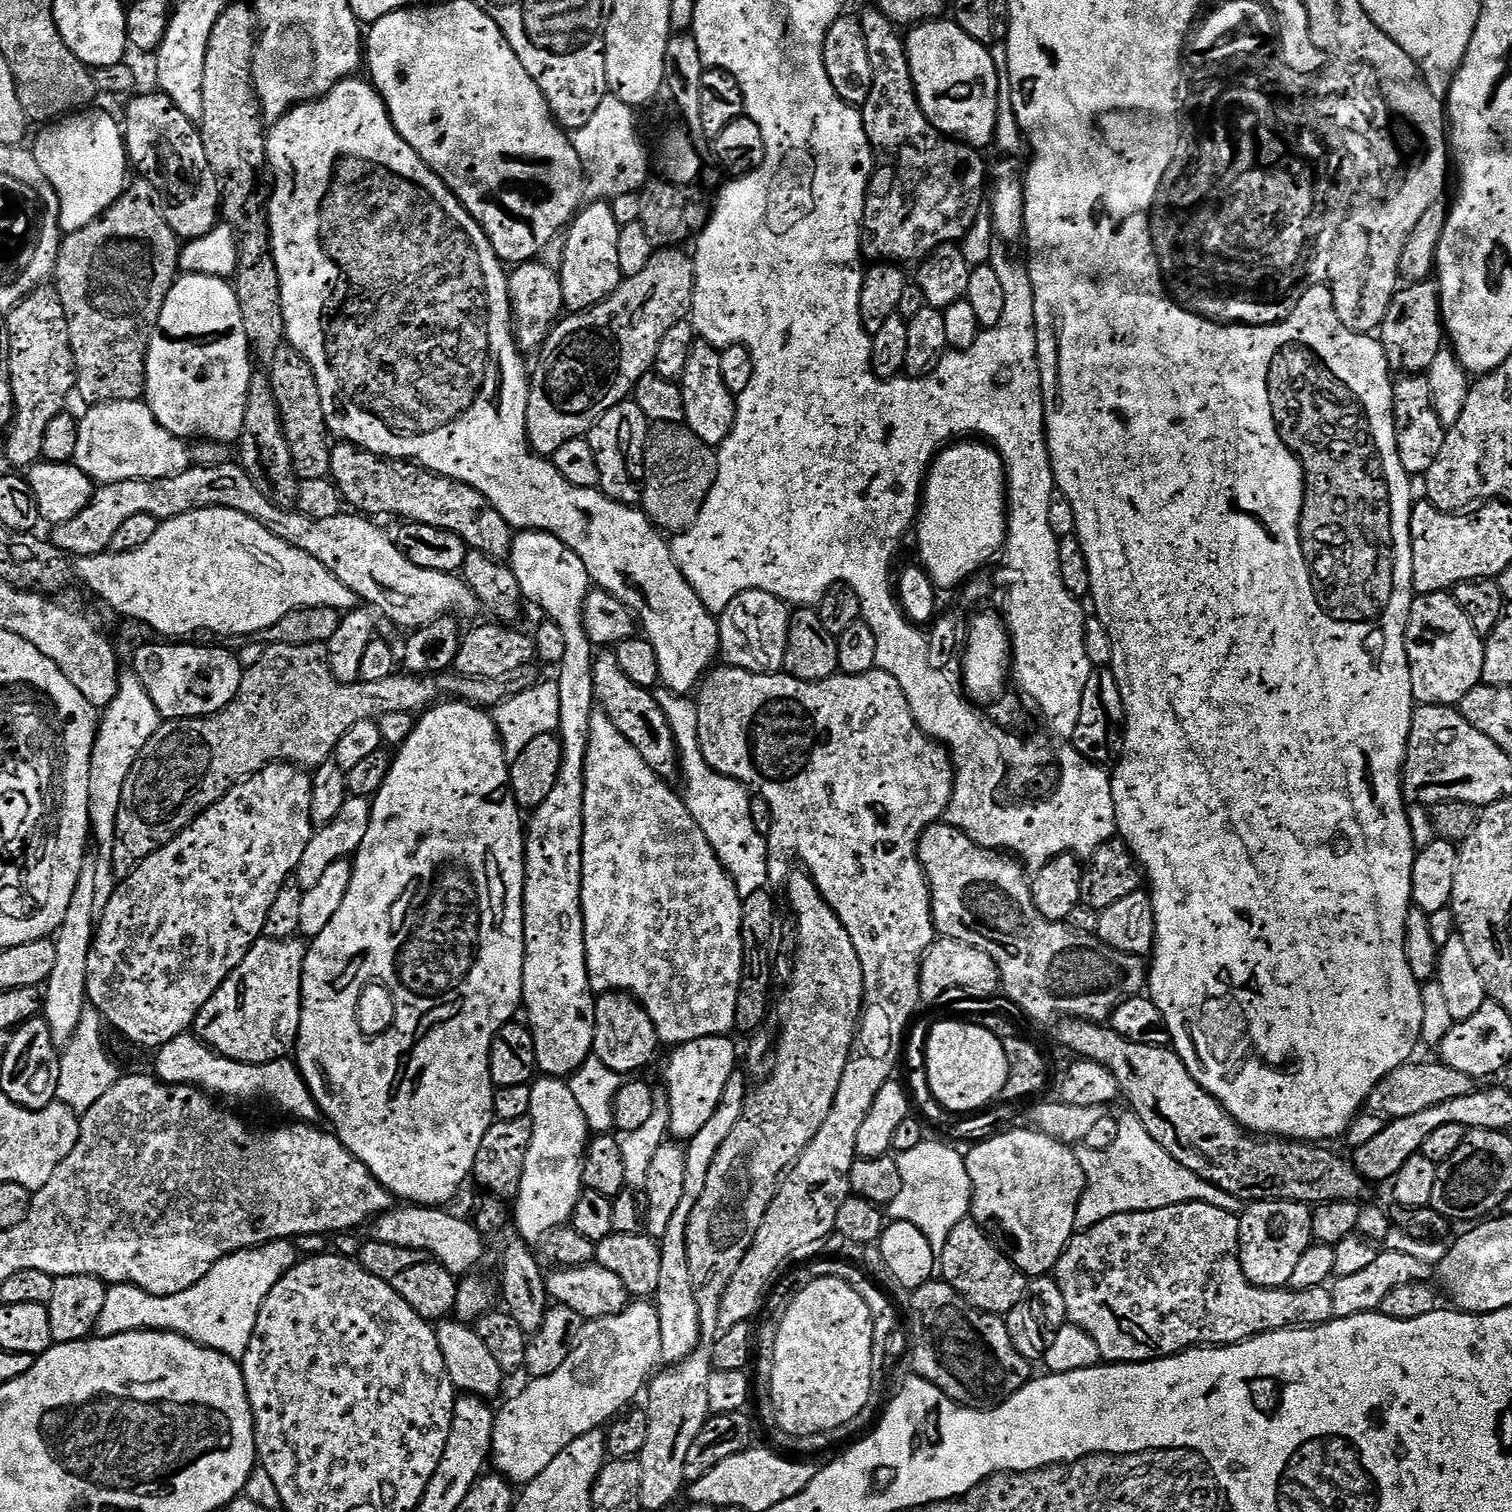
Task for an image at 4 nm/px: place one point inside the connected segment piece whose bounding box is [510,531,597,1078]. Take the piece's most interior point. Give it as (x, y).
(560, 1002)

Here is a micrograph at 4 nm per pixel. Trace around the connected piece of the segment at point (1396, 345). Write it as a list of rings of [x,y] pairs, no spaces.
[[[1427,278],[1423,282],[1411,283],[1398,289],[1378,329],[1378,339],[1391,371],[1400,374],[1426,372],[1436,354],[1444,348],[1439,284]]]

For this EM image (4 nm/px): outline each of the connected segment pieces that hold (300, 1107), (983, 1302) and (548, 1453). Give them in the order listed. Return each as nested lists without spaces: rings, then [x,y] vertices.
[[[192,1034],[174,1038],[160,1045],[156,1056],[156,1079],[164,1084],[191,1084],[213,1097],[225,1096],[228,1100],[273,1100],[297,1121],[312,1122],[318,1116],[316,1102],[308,1093],[306,1082],[300,1077],[300,1069],[291,1059],[271,1060],[268,1064],[243,1064],[212,1051],[203,1040]]]
[[[970,1216],[965,1217],[950,1230],[946,1245],[938,1253],[938,1270],[945,1280],[966,1298],[971,1309],[989,1315],[1004,1316],[1021,1300],[1029,1279],[1016,1276],[1011,1260],[990,1240],[991,1237],[976,1220]]]
[[[632,1302],[618,1314],[581,1323],[580,1334],[566,1362],[562,1362],[554,1374],[529,1379],[529,1384],[513,1400],[506,1401],[501,1412],[495,1413],[492,1421],[491,1463],[496,1463],[497,1470],[509,1476],[504,1478],[513,1485],[529,1484],[538,1474],[542,1474],[542,1470],[546,1470],[546,1466],[550,1466],[550,1462],[554,1462],[561,1450],[574,1442],[574,1438],[603,1429],[617,1413],[627,1409],[631,1405],[628,1403],[639,1392],[641,1395],[646,1381],[653,1375],[652,1367],[659,1360],[660,1323],[655,1303]]]

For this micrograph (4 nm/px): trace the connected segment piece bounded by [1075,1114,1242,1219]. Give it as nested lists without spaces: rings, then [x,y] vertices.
[[[1121,1115],[1119,1124],[1118,1138],[1108,1149],[1092,1151],[1082,1146],[1075,1149],[1076,1160],[1084,1174],[1084,1190],[1078,1206],[1082,1206],[1086,1198],[1094,1198],[1096,1204],[1092,1204],[1092,1208],[1096,1208],[1096,1216],[1104,1219],[1123,1212],[1145,1212],[1162,1206],[1188,1204],[1191,1200],[1218,1206],[1227,1212],[1241,1211],[1242,1202],[1234,1198],[1234,1194],[1226,1194],[1226,1190],[1199,1180],[1193,1172],[1186,1170],[1186,1166],[1170,1158],[1170,1154],[1146,1134],[1146,1126],[1142,1126],[1137,1116]]]

